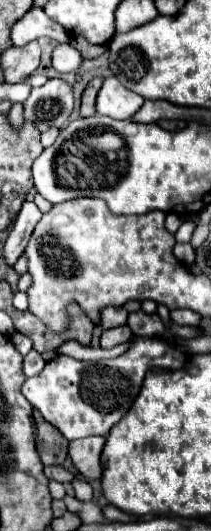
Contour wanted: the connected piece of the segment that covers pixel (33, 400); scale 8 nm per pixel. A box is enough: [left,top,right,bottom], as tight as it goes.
[23,337,187,441]

